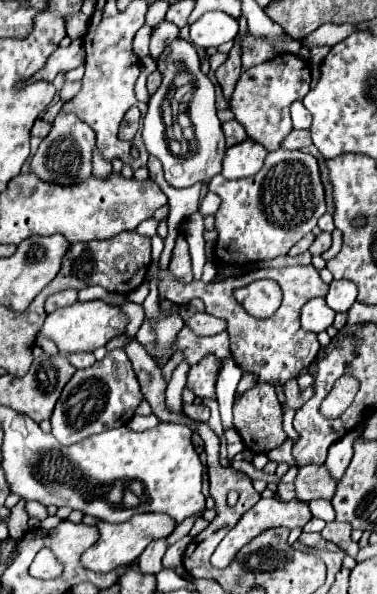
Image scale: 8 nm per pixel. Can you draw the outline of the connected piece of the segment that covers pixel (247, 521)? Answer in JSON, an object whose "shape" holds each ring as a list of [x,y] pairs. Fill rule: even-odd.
{"shape":[[[261,498],[253,508],[249,508],[241,518],[239,522],[231,528],[229,533],[217,546],[216,550],[211,556],[211,564],[217,568],[225,568],[231,564],[235,554],[245,546],[249,544],[253,538],[257,538],[261,532],[265,530],[271,530],[271,528],[287,528],[287,530],[293,530],[293,528],[303,528],[309,520],[311,520],[311,512],[309,512],[309,506],[305,502],[299,502],[299,500],[291,500],[291,502],[281,502],[277,498]]]}

